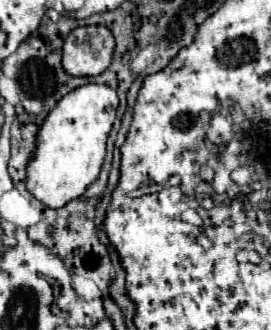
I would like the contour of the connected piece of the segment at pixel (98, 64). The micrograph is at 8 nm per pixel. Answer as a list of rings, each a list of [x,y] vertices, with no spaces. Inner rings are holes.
[[[105,25],[77,27],[63,45],[63,67],[75,77],[93,77],[103,73],[113,59],[115,39]]]

